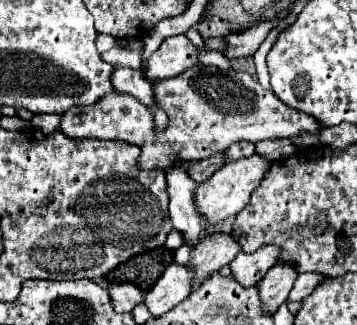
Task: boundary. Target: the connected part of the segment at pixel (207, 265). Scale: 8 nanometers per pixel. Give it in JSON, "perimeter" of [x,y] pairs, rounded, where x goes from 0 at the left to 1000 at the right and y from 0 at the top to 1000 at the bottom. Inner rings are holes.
{"perimeter":[[[599,714],[577,720],[543,763],[527,818],[549,818],[549,868],[566,868],[583,843],[616,831],[672,775],[672,751],[650,720]]]}

